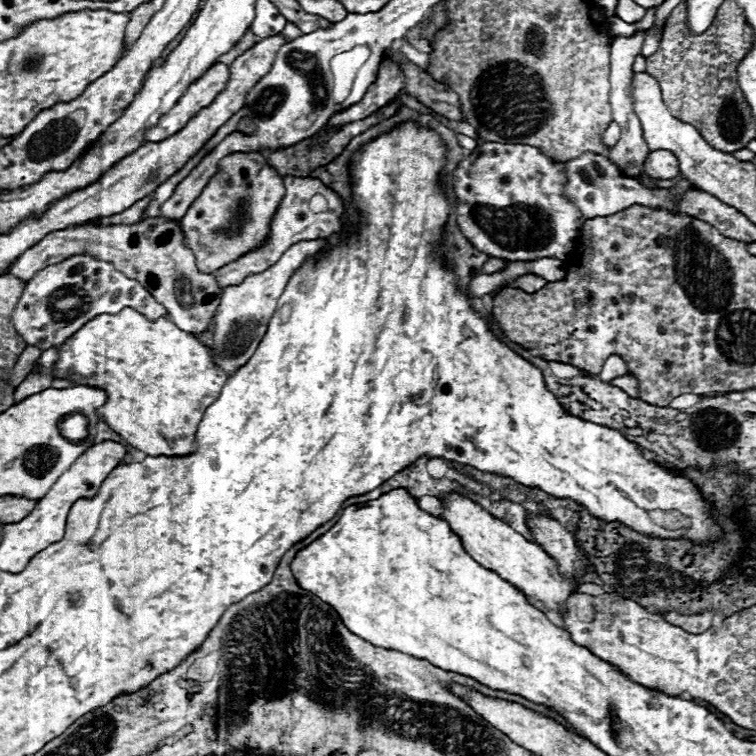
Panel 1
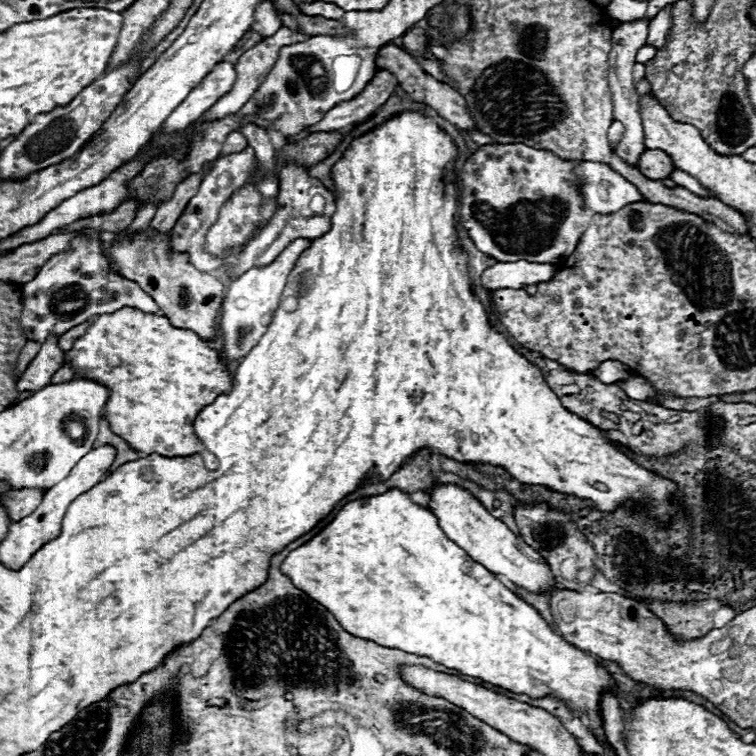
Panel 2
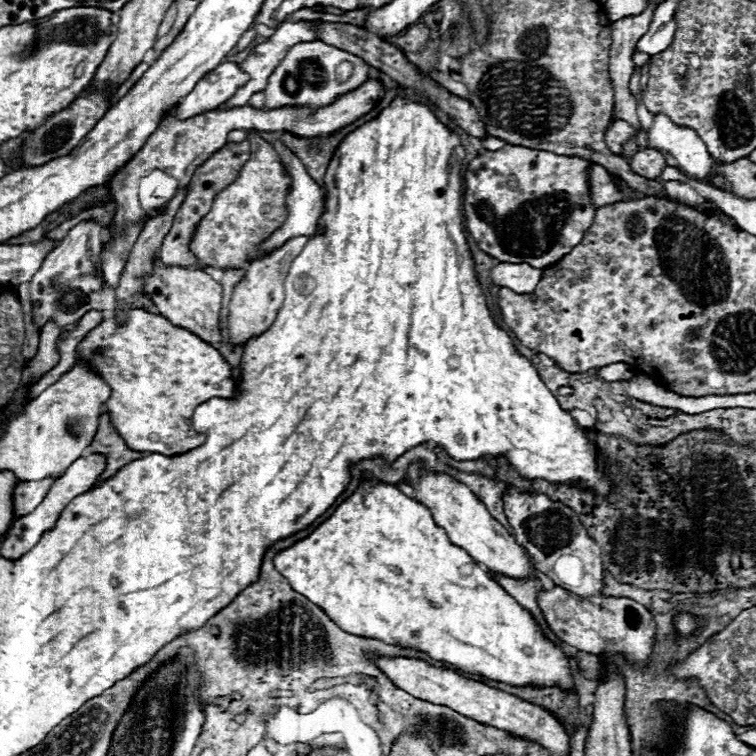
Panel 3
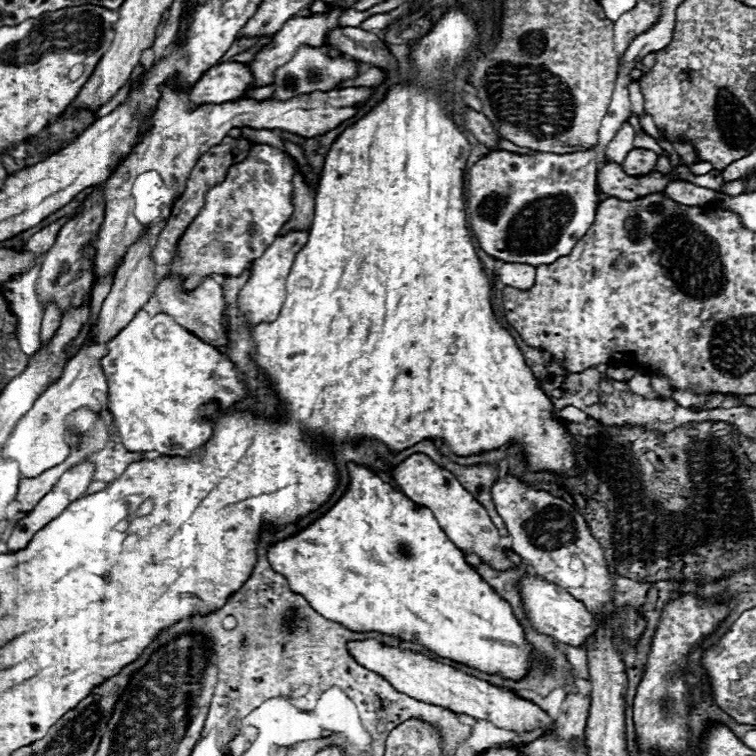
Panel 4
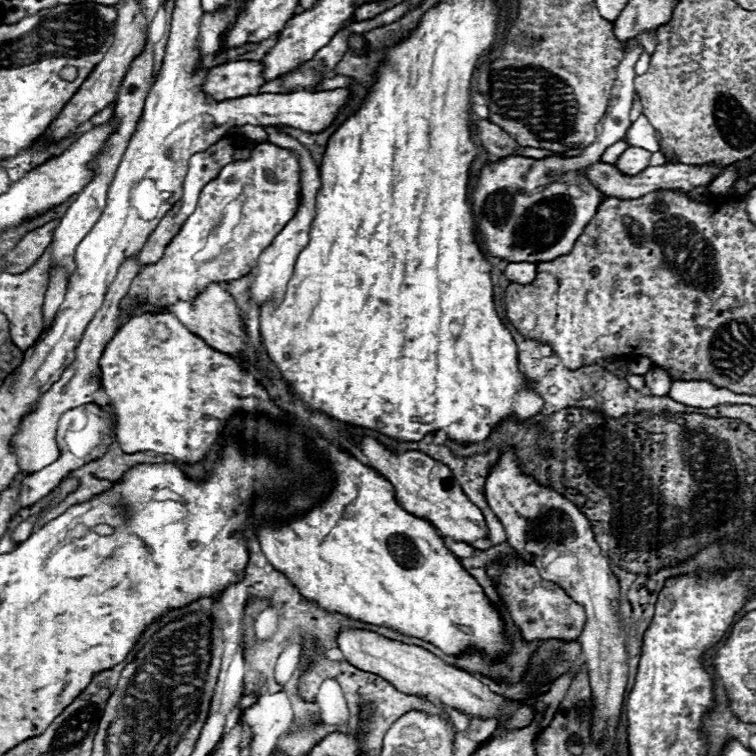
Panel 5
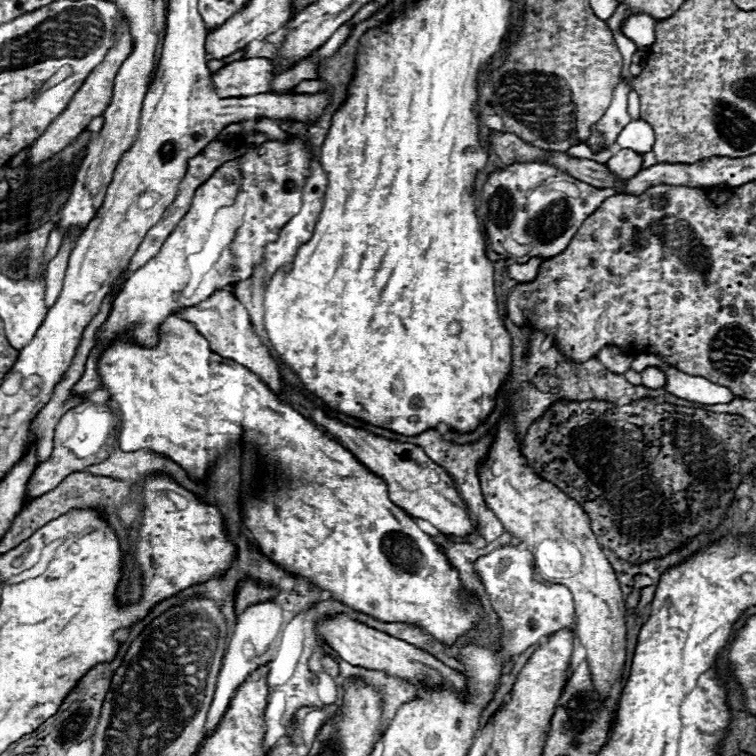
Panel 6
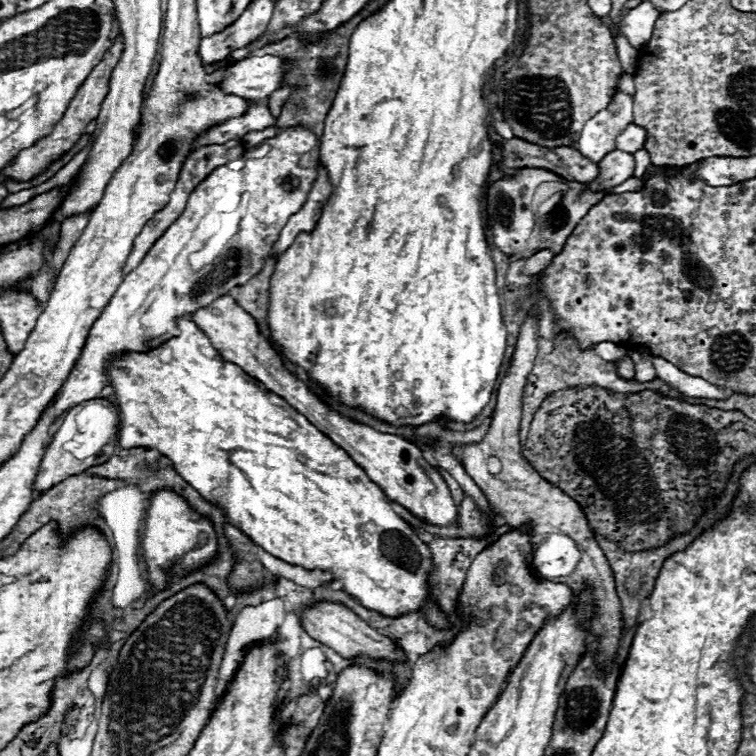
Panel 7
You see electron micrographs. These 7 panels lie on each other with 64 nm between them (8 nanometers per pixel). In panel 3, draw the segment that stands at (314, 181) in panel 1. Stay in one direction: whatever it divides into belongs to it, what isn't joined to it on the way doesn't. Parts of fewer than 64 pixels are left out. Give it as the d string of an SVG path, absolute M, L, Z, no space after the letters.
M262 132L262 138L266 138L266 140L270 140L270 142L274 144L276 152L278 152L280 158L282 158L282 164L286 166L286 170L288 170L288 174L290 174L290 178L292 178L292 184L290 184L290 190L288 190L288 194L286 194L286 210L288 210L288 216L286 216L284 224L282 224L278 230L274 230L274 232L256 248L254 260L260 260L260 258L268 256L274 248L282 246L286 240L290 240L290 238L294 238L294 236L308 236L308 238L312 238L312 236L320 234L322 230L320 230L318 220L320 220L320 216L324 214L324 196L326 196L324 188L322 188L320 184L316 184L316 182L308 176L306 168L302 166L302 162L296 158L296 154L294 154L290 148L286 148L282 142L276 142L276 140L274 140L270 134L266 134L266 132Z

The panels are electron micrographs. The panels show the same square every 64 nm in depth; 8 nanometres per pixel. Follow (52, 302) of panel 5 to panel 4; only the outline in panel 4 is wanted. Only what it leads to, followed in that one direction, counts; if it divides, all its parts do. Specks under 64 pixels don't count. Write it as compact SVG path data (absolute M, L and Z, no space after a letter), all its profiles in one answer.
M50 304L50 308L46 308L44 320L42 320L42 332L40 332L42 344L48 344L54 338L58 328L60 328L60 312L54 304Z

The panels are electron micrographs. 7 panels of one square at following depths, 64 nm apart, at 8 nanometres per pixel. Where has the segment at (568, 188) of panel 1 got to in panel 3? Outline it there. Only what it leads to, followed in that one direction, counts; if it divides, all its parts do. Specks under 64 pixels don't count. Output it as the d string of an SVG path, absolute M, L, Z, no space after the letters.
M592 164L588 168L588 184L590 184L592 202L594 202L596 208L610 206L614 202L626 202L626 200L638 198L638 194L628 186L624 190L618 190L618 186L612 180L612 174L600 164Z

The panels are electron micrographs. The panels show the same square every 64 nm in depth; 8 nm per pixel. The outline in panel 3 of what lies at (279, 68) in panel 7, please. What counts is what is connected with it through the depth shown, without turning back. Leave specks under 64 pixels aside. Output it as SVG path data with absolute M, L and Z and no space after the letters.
M224 62L218 68L214 68L210 74L206 74L196 88L178 104L178 118L194 118L196 114L204 114L208 110L218 108L224 104L236 88L240 88L248 76L238 68L234 62Z

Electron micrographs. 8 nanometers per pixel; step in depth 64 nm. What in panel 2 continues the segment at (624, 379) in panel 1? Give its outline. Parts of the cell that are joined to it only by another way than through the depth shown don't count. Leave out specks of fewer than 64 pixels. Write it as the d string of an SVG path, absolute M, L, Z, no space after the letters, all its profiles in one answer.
M630 376L626 380L618 382L622 386L622 390L634 398L634 400L648 400L652 396L652 388L650 384L646 384L646 380L642 380L640 376Z

